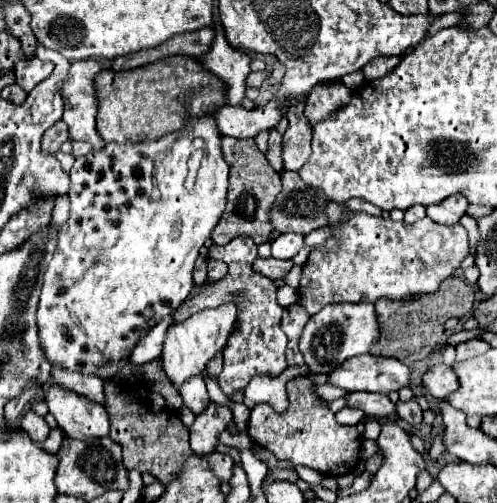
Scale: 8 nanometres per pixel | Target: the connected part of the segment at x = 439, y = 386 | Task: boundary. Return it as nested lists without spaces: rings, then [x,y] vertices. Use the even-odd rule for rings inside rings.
[[[446,364],[430,368],[422,380],[434,398],[448,398],[460,386],[456,372],[452,370],[452,366],[446,366]]]

